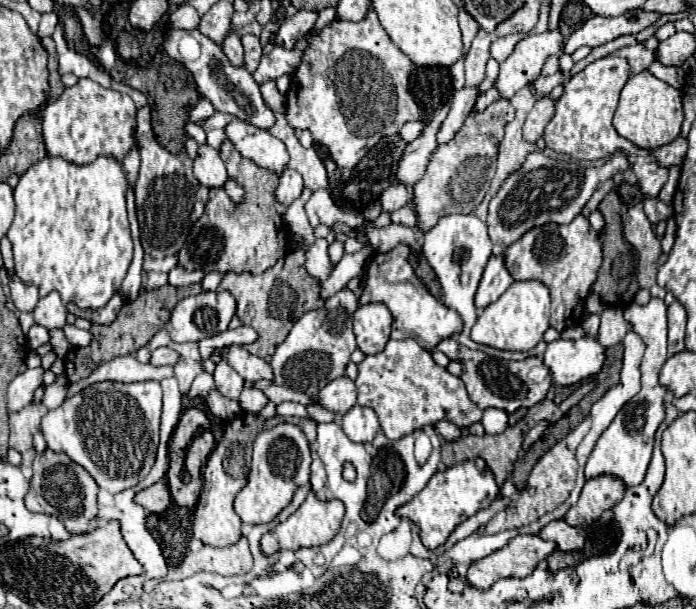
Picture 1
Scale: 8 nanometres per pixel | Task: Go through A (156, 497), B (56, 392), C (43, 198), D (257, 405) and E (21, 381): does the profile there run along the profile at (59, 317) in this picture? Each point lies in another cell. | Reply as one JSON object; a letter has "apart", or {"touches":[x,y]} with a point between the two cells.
{"A":"apart","B":"apart","C":{"touches":[59,296]},"D":"apart","E":"apart"}

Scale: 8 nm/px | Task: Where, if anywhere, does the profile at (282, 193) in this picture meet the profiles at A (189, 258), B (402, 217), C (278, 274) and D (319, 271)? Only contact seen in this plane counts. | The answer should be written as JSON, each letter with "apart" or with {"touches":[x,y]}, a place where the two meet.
{"A":{"touches":[274,188]},"B":"apart","C":"apart","D":"apart"}

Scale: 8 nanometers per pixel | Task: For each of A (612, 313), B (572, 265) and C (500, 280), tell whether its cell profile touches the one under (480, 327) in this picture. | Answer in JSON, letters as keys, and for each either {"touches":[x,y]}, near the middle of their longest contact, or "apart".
{"A":"apart","B":{"touches":[548,291]},"C":{"touches":[499,297]}}

